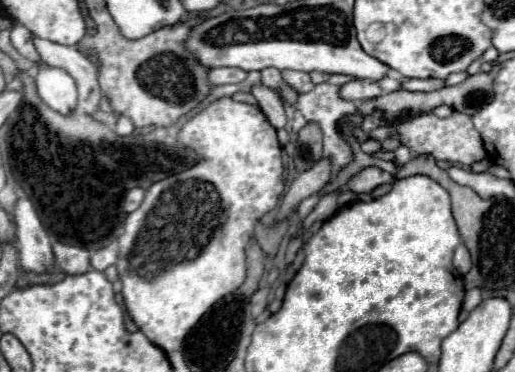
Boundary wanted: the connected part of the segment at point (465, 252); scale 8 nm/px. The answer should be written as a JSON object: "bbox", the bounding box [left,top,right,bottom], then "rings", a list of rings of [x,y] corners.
{"bbox":[453,243,471,275],"rings":[[[463,243],[455,249],[453,265],[455,265],[455,269],[457,269],[461,275],[465,275],[465,273],[471,269],[471,255],[469,255],[469,249],[467,249]]]}

